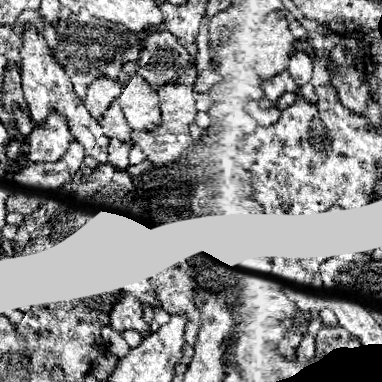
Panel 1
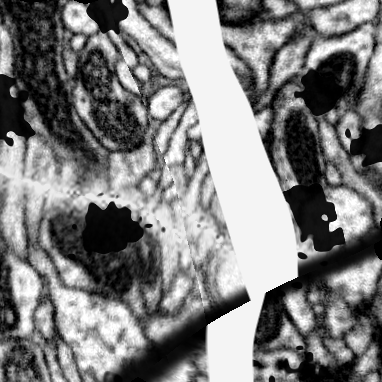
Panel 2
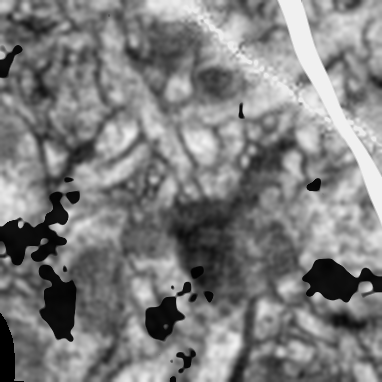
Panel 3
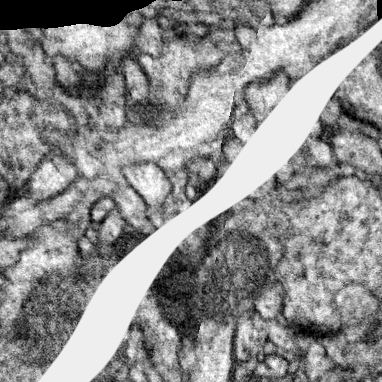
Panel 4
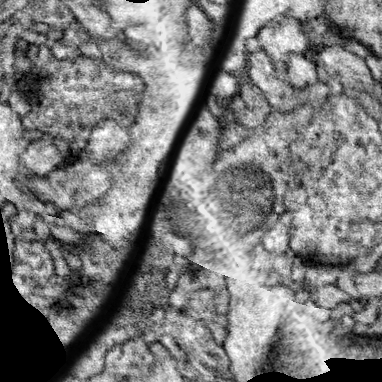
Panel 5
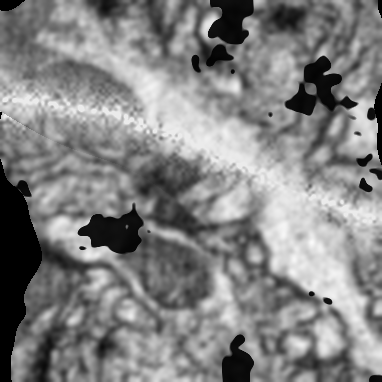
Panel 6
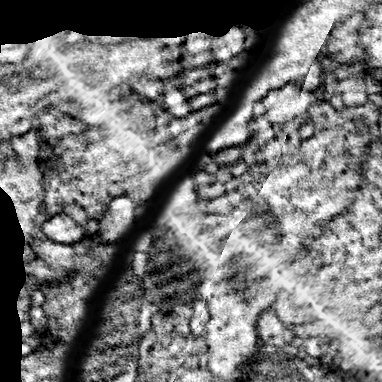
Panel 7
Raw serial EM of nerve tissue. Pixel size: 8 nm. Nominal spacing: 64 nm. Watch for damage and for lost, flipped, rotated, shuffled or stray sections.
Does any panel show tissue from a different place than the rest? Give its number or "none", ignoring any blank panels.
2

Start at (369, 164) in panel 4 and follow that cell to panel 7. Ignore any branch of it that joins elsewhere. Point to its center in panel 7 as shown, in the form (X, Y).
(351, 87)

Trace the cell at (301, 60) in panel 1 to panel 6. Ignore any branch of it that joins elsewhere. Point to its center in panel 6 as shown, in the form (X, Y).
(296, 344)

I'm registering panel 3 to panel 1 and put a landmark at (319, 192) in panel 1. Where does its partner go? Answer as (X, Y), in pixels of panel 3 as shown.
(364, 255)

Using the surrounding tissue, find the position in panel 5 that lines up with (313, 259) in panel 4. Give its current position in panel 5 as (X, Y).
(314, 186)

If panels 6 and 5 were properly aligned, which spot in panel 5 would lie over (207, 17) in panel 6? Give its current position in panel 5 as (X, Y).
(27, 165)

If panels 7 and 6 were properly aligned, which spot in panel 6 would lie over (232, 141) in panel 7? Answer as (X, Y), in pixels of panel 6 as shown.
(269, 259)

